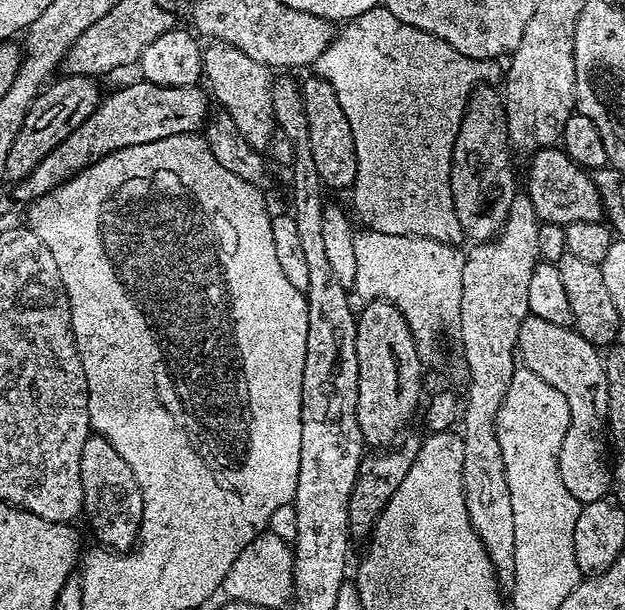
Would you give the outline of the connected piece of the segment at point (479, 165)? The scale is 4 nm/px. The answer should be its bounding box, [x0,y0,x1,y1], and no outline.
[450,86,516,242]

